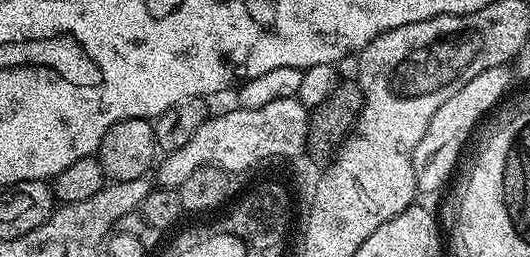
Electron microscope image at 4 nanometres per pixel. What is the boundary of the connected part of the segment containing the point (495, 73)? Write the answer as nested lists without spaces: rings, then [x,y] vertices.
[[[501,65],[492,67],[488,71],[480,71],[476,79],[468,79],[468,83],[461,85],[438,108],[436,115],[432,115],[410,159],[414,168],[414,184],[419,194],[438,193],[445,187],[454,164],[463,156],[463,146],[470,140],[475,126],[486,117],[485,113],[509,91],[510,77],[512,78],[511,70]]]

